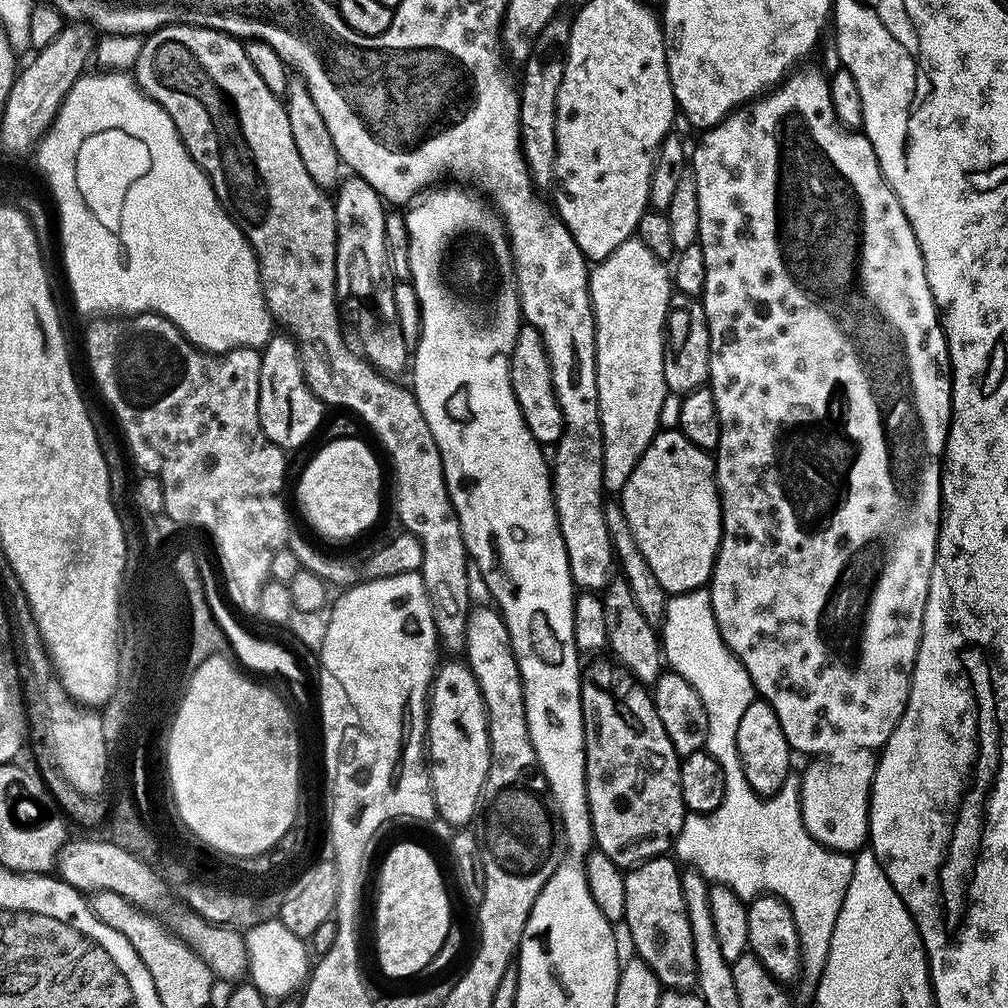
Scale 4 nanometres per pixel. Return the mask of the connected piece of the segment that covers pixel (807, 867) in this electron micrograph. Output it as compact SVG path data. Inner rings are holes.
M707 587L669 595L662 625L662 655L671 671L682 674L682 678L686 678L686 682L690 682L694 690L698 690L698 698L702 698L702 706L706 706L704 748L714 758L714 762L722 766L724 775L724 793L718 810L685 815L682 830L676 836L675 859L681 865L688 864L684 866L691 866L695 871L701 872L705 880L712 884L721 884L734 890L734 894L738 894L742 901L751 902L757 896L767 894L788 903L788 909L794 914L794 926L800 939L800 996L804 1002L811 1001L816 995L820 975L830 954L830 938L834 938L834 922L838 922L838 910L842 910L846 886L850 886L850 874L854 874L852 856L822 846L812 837L810 830L806 830L802 822L799 775L789 774L786 782L773 796L760 796L752 789L750 782L746 782L736 745L738 722L742 722L742 714L746 714L750 702L757 699L758 693L752 685L750 674L726 646L718 630L718 622L712 609L712 594Z

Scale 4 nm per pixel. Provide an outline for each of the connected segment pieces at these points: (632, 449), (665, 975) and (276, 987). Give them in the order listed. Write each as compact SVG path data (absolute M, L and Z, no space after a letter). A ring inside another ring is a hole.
M641 238L622 242L614 254L599 261L588 273L588 289L592 295L592 313L596 319L596 373L598 374L598 410L604 439L604 487L619 493L626 486L634 466L661 431L660 415L664 400L670 395L662 374L664 361L664 323L668 303L674 295L669 265L656 257L656 252Z
M671 855L655 856L629 868L624 872L626 882L626 914L623 923L628 924L628 932L632 935L632 944L636 947L635 955L650 966L668 990L688 990L696 982L696 963L694 962L694 942L690 934L690 918L686 914L686 898L682 898L681 869Z
M278 918L251 925L243 933L243 938L248 955L247 979L269 1001L279 1002L295 997L305 987L310 975L309 945L298 934L286 930Z

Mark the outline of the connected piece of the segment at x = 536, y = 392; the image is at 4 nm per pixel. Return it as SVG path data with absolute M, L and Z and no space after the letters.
M521 323L518 338L514 342L512 358L508 361L508 369L514 398L522 410L522 418L526 422L530 434L535 438L537 444L554 446L564 433L564 418L556 397L548 351L542 340L542 334L533 324Z

